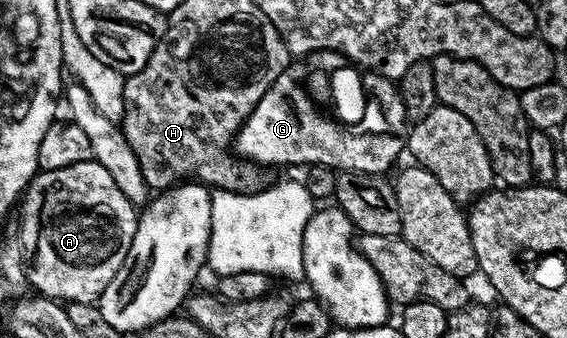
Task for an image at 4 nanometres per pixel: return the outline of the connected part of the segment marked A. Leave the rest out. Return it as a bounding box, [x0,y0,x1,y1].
[17,160,140,304]

